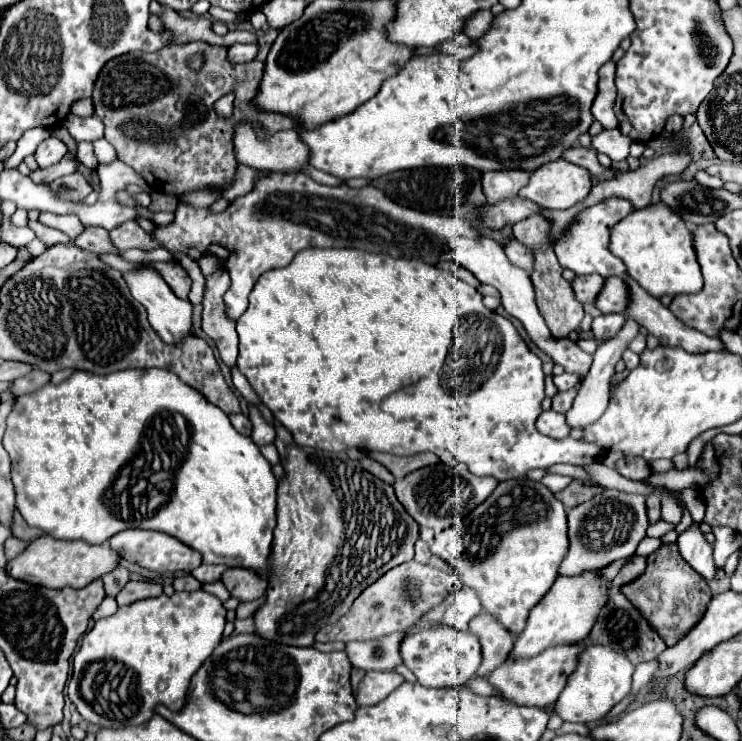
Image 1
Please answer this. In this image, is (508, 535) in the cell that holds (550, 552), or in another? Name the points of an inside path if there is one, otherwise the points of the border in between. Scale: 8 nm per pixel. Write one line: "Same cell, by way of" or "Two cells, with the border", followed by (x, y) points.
Same cell, by way of (535, 558)

